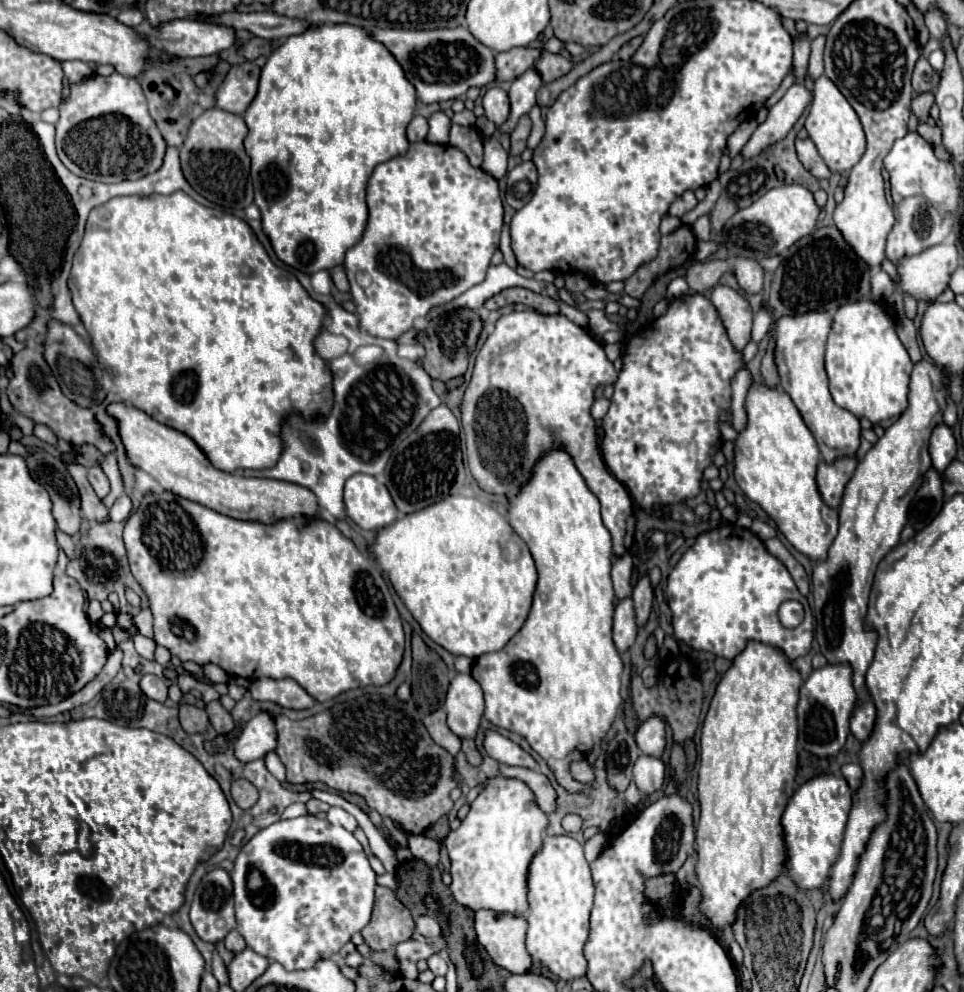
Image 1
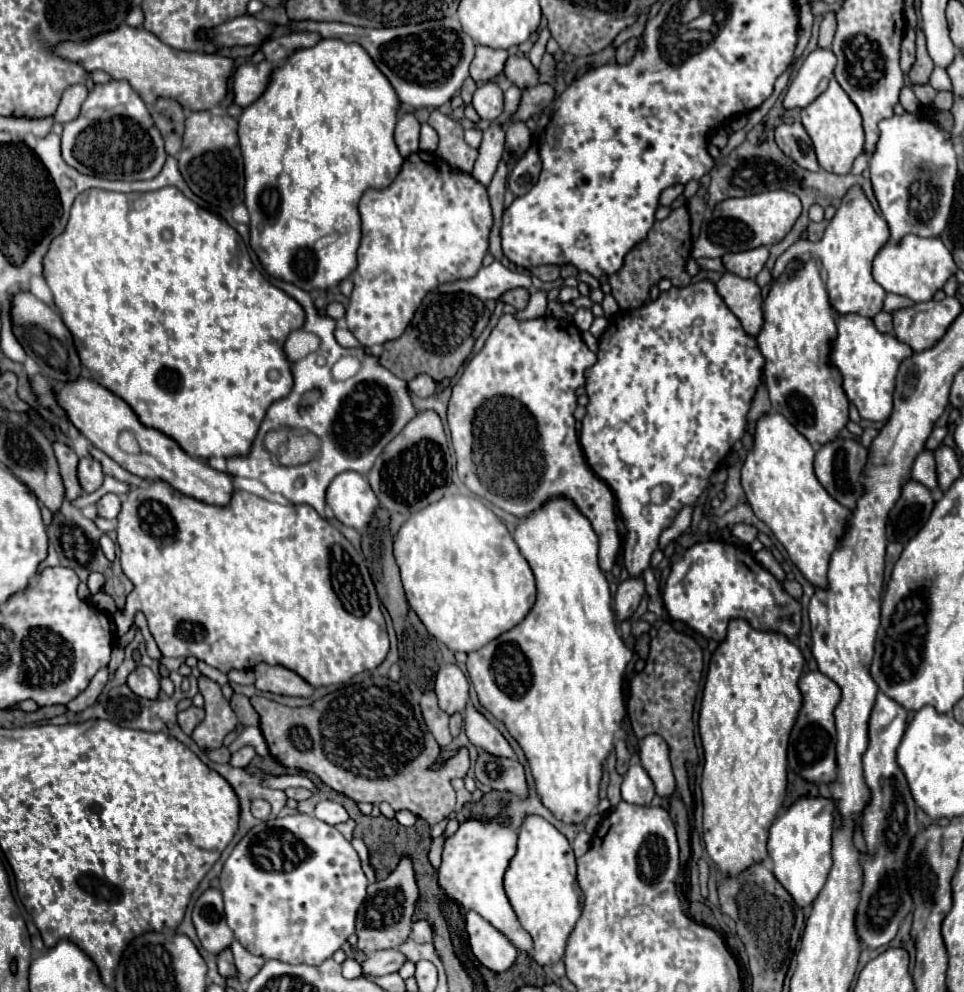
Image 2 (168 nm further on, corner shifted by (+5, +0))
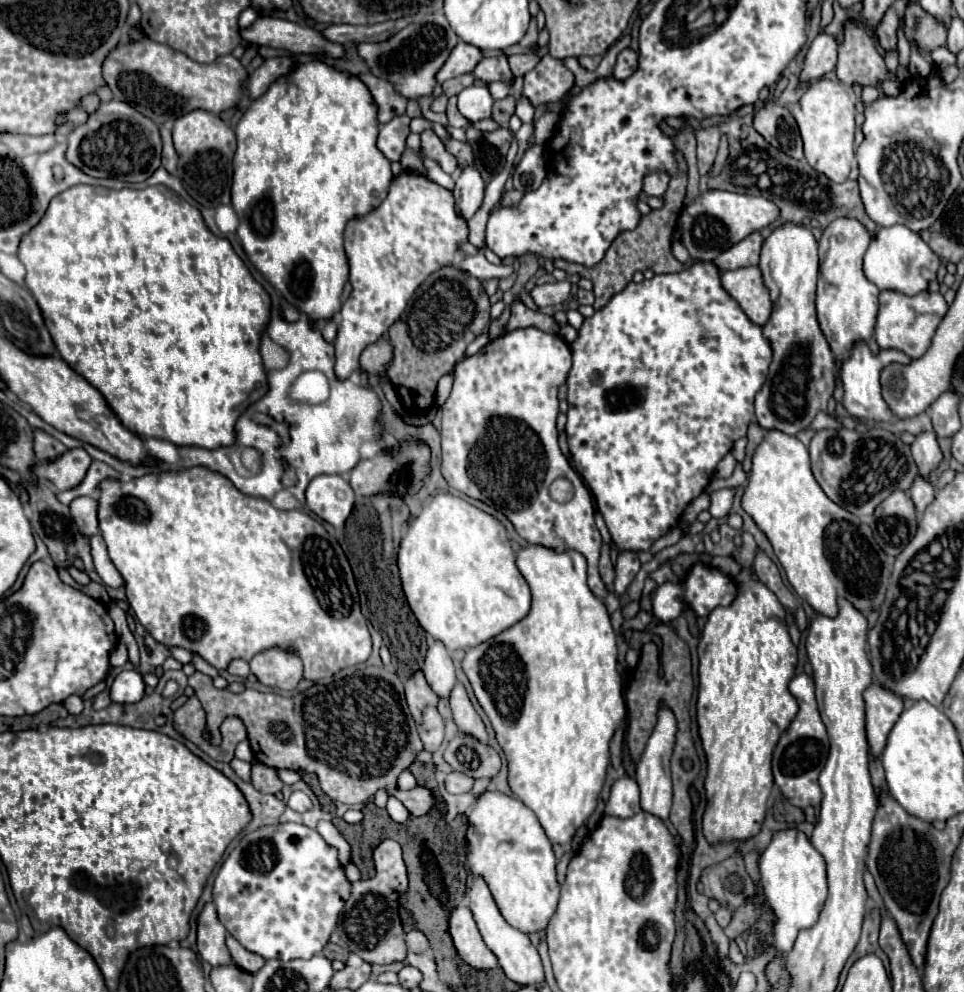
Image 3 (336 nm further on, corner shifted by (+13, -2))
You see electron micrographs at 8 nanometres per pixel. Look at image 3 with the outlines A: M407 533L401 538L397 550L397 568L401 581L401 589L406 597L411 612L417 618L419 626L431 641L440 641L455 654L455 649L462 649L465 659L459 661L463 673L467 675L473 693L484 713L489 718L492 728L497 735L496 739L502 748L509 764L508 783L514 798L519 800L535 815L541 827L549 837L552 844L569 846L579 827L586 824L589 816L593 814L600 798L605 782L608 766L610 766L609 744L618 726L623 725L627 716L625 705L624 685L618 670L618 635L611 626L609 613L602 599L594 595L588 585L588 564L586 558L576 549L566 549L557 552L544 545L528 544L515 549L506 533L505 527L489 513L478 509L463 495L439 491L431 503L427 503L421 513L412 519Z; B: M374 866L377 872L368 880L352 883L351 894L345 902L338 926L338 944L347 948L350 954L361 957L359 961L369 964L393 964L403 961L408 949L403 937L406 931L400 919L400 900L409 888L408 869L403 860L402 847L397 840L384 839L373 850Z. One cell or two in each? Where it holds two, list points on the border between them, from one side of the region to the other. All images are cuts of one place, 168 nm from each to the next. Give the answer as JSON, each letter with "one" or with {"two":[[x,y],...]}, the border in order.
{"A":{"two":[[515,549],[515,564],[528,585],[531,596],[529,610],[517,622],[463,651]]},"B":"one"}

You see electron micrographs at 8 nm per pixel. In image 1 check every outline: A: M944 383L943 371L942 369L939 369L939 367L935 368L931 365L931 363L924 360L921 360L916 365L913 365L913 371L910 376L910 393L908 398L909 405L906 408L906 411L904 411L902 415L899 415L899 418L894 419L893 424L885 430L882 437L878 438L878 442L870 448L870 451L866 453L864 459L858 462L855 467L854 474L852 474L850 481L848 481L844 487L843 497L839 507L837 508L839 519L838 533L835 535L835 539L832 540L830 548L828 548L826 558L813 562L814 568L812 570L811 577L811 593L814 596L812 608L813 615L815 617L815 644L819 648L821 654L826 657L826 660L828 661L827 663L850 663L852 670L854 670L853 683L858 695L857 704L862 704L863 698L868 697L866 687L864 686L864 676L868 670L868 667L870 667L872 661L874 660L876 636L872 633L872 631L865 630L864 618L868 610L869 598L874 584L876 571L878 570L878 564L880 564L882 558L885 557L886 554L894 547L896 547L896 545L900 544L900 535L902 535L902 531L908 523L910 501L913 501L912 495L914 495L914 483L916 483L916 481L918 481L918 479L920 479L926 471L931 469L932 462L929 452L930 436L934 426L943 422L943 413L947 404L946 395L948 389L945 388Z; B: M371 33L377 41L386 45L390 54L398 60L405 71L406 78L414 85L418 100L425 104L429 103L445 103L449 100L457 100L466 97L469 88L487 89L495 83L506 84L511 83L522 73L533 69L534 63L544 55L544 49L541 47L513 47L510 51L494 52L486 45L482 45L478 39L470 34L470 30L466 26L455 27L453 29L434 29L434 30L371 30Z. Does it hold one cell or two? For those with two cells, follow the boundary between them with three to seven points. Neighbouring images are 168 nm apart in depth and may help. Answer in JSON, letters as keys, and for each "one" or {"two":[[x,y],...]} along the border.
{"A":"one","B":{"two":[[496,52],[496,67],[497,82]]}}

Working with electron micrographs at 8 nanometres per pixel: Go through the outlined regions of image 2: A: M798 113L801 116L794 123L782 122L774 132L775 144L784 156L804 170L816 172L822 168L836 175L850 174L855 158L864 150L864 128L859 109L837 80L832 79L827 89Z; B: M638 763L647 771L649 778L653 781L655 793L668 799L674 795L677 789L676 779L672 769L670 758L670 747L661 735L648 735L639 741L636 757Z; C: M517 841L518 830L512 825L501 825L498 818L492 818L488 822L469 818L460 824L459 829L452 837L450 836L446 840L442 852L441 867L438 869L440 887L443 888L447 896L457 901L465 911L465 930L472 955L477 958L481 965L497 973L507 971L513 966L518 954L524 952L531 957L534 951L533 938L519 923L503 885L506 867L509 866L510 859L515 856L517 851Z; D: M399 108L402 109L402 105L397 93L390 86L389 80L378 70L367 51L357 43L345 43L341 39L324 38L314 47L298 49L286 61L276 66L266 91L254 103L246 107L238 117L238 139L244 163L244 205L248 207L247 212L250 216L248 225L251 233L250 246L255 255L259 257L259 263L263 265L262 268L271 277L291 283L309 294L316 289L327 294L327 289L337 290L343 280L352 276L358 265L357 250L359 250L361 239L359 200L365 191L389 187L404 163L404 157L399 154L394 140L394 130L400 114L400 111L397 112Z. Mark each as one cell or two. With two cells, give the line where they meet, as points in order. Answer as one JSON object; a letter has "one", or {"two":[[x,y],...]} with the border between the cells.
{"A":{"two":[[798,117],[811,141],[812,149],[820,167]]},"B":"one","C":{"two":[[465,912],[470,909],[478,912],[521,952]]},"D":"one"}

